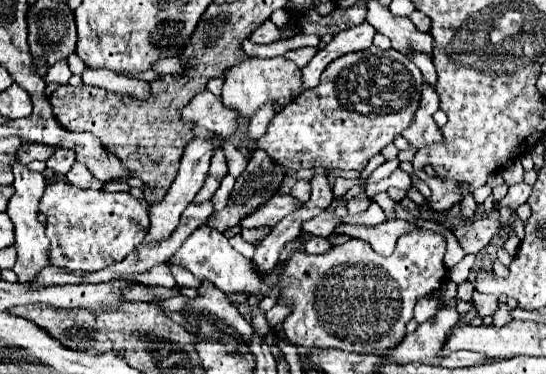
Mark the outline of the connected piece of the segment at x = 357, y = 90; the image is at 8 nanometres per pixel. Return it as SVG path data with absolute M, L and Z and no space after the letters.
M371 45L365 51L349 53L331 61L321 75L321 83L313 91L307 91L297 103L289 103L279 117L273 117L267 133L255 143L255 148L247 150L248 154L260 149L287 169L297 171L309 167L315 175L311 179L311 199L279 221L257 247L253 267L259 275L267 275L277 265L283 245L299 235L301 223L313 219L325 209L319 205L333 203L333 185L327 181L333 169L363 171L373 155L393 143L393 137L407 129L419 107L421 83L423 75L411 59L395 49L381 51Z

